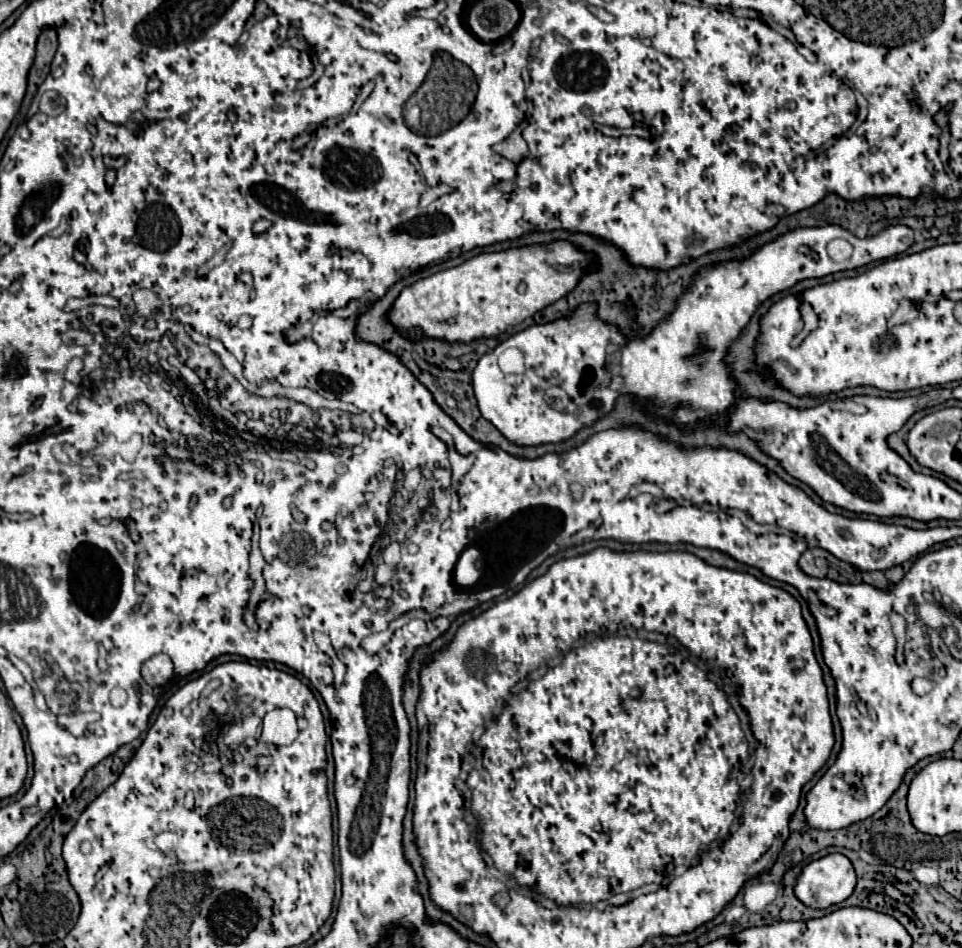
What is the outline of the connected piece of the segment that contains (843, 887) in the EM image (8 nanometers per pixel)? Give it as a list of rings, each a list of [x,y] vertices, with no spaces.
[[[831,853],[811,861],[797,879],[795,895],[801,903],[813,909],[827,909],[845,901],[857,885],[853,863],[841,855]]]

